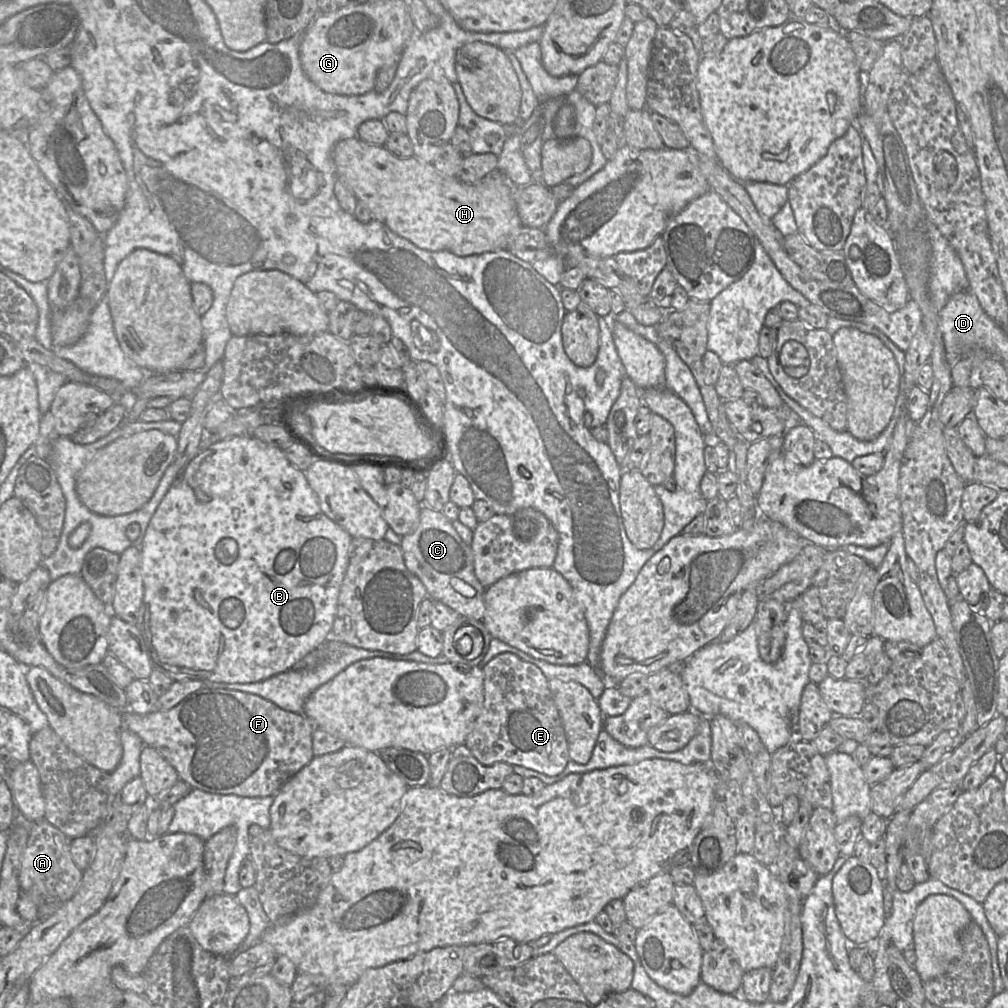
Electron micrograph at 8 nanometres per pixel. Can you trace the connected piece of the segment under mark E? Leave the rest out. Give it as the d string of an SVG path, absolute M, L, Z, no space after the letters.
M510 652L496 655L482 668L482 710L464 745L486 766L506 762L547 776L560 774L570 756L562 721L549 688L549 679L536 665Z

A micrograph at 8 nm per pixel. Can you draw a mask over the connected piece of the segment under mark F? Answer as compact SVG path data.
M206 688L189 694L168 711L154 710L145 715L122 711L122 727L137 734L176 770L179 779L192 789L241 797L274 796L281 787L314 758L312 734L315 725L302 713L293 713L273 702L247 692L226 688Z

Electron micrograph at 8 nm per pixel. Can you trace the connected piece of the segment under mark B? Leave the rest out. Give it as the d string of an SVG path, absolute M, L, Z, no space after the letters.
M236 436L215 442L211 445L202 445L196 456L176 473L171 486L159 503L146 528L146 532L140 546L144 598L139 611L137 625L135 626L143 635L152 668L164 673L173 681L199 680L224 683L259 682L288 671L294 666L294 664L332 636L332 627L336 616L338 597L349 564L351 541L352 537L341 526L333 522L322 512L318 503L318 498L308 484L305 474L290 464L281 449L265 444L252 436Z

